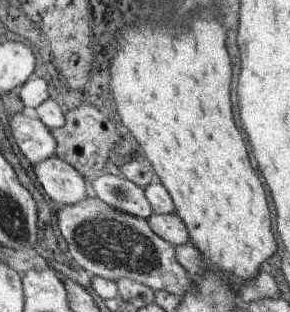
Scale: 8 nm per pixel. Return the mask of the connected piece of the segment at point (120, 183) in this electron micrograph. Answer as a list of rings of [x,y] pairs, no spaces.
[[[105,174],[92,180],[91,186],[97,197],[113,209],[145,219],[153,213],[144,189],[126,177]]]

